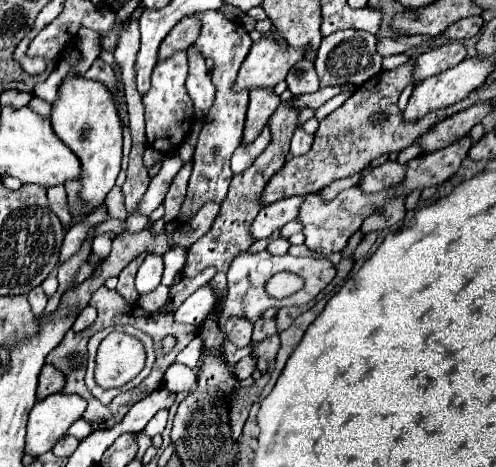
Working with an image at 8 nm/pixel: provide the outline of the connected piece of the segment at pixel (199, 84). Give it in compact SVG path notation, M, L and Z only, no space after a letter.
M192 46L188 48L188 64L190 64L190 74L186 80L186 88L188 88L188 94L194 102L196 118L204 118L214 104L216 88L210 80L210 72L204 64L204 58Z

